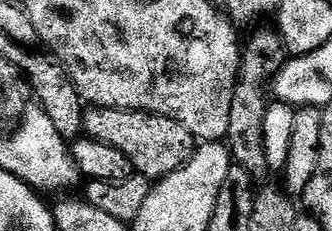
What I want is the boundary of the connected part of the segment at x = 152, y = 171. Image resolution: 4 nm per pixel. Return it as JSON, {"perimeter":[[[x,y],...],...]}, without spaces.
{"perimeter":[[[130,108],[85,109],[82,126],[85,135],[101,144],[116,146],[130,160],[130,167],[139,176],[151,182],[157,182],[180,170],[194,157],[196,137],[180,122],[167,116],[157,116],[154,112],[134,112]]]}

